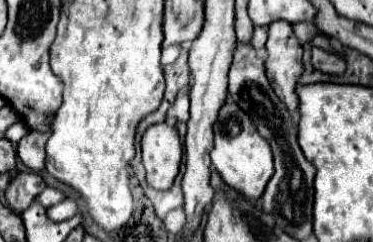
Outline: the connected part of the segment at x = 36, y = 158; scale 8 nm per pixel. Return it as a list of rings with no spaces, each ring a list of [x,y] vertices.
[[[29,131],[19,141],[19,159],[23,165],[31,171],[43,171],[45,169],[45,143],[49,139],[49,133],[35,133]]]

